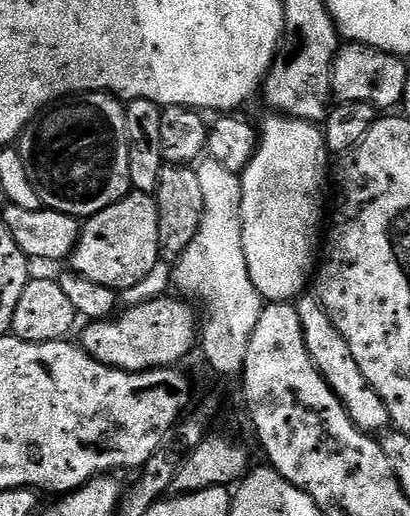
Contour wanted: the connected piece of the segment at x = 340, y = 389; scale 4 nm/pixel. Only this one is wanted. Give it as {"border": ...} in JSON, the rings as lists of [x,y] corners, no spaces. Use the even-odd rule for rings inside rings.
{"border":[[[300,297],[297,305],[301,316],[301,328],[305,332],[305,348],[309,348],[309,356],[313,360],[317,372],[321,372],[321,376],[327,381],[331,391],[341,400],[345,412],[349,412],[356,428],[363,431],[364,434],[372,436],[386,431],[391,426],[391,417],[381,396],[377,396],[377,392],[373,392],[373,388],[365,380],[365,376],[361,376],[361,368],[357,368],[357,360],[353,360],[353,356],[349,352],[349,344],[345,344],[345,336],[341,336],[341,332],[337,332],[333,320],[329,320],[318,297],[307,297]]]}

